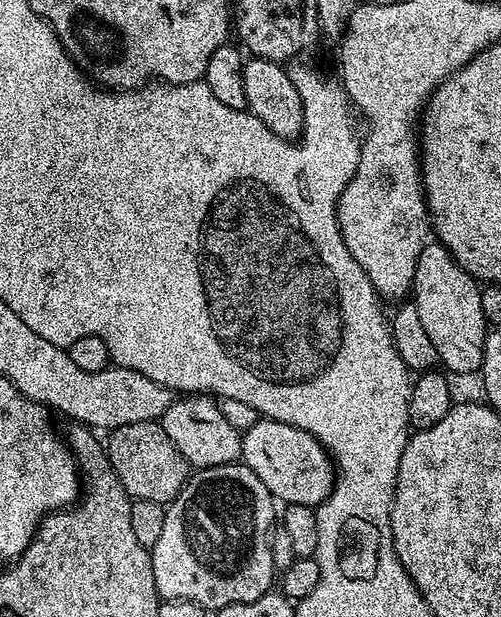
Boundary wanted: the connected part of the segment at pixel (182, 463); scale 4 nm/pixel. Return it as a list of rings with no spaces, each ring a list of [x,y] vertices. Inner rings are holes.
[[[140,421],[136,425],[120,425],[109,432],[110,440],[104,446],[120,485],[130,494],[131,500],[143,499],[168,505],[178,496],[180,489],[192,474],[186,458],[172,445],[172,437],[164,433],[161,422]]]

